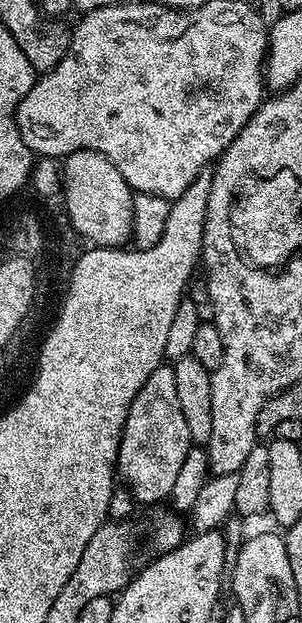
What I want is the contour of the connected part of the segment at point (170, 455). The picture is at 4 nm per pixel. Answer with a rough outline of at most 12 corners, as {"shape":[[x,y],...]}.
{"shape":[[162,365],[135,393],[117,475],[138,504],[168,500],[192,444]]}

